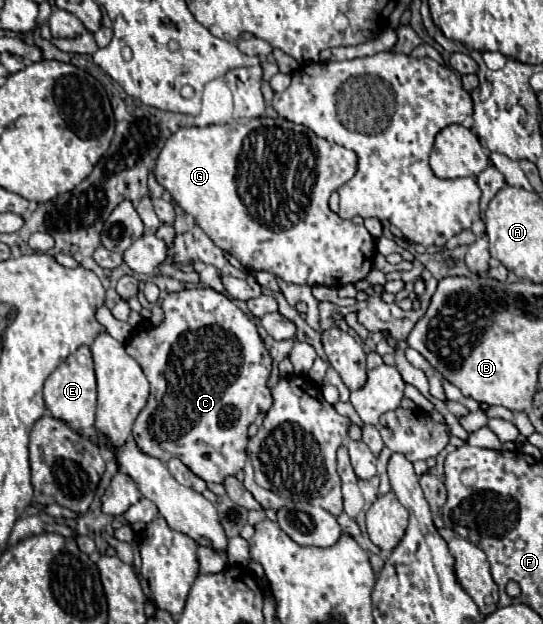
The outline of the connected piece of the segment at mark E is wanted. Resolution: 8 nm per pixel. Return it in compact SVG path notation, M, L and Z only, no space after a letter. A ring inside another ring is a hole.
M89 346L77 348L75 354L71 354L45 382L45 406L47 410L61 420L67 420L67 424L89 436L97 438L99 442L105 442L105 438L95 428L95 402L97 402L97 388L95 388L95 372L93 372L93 358L89 352Z

